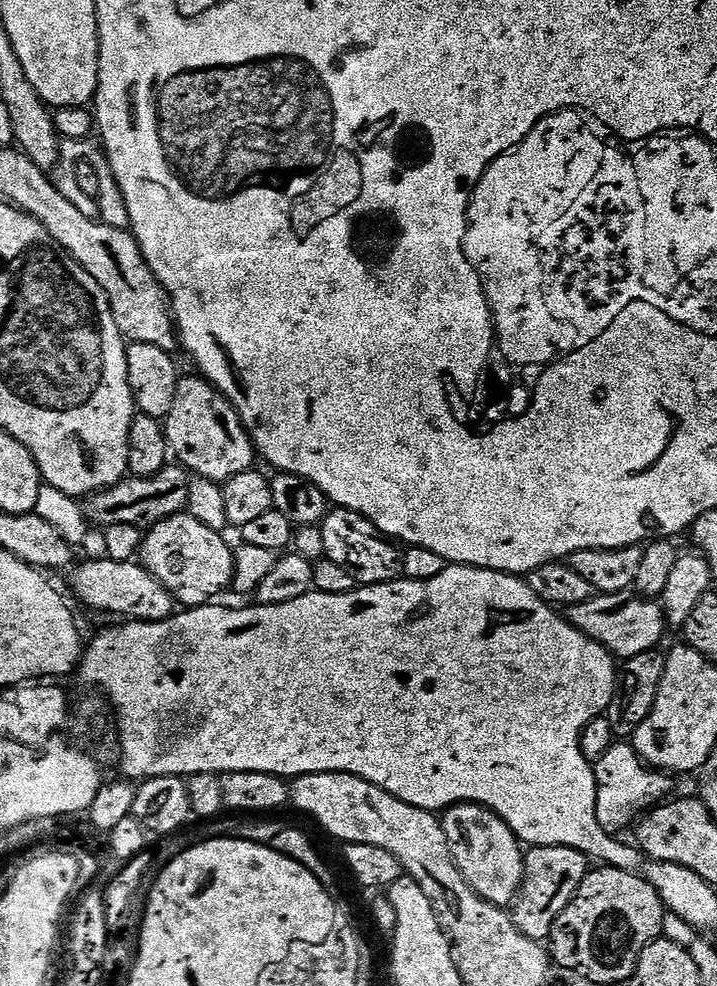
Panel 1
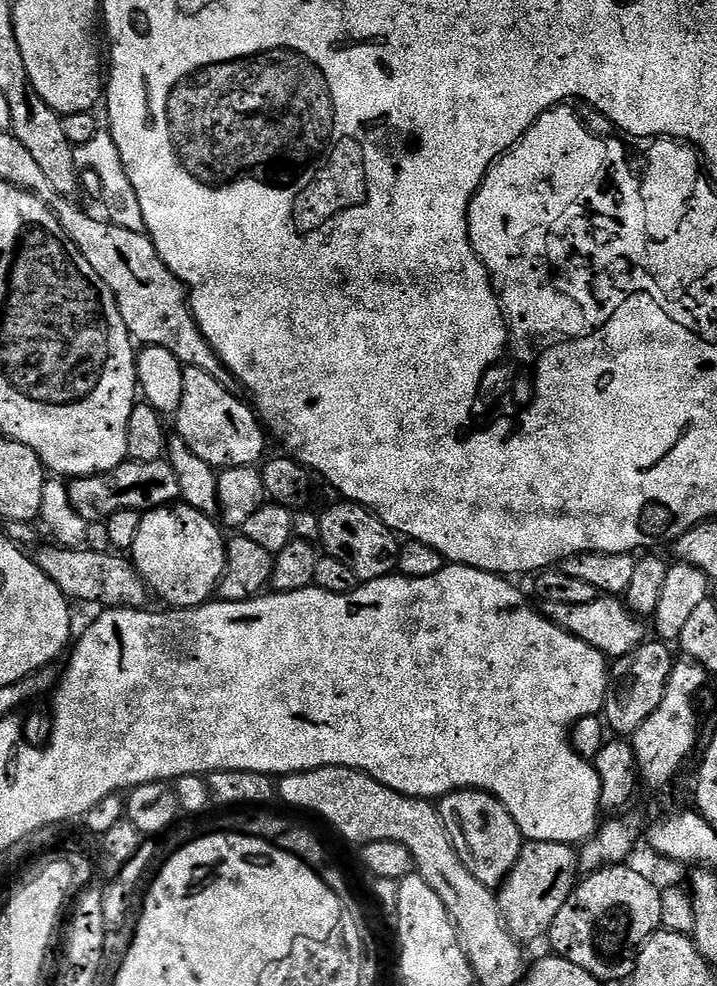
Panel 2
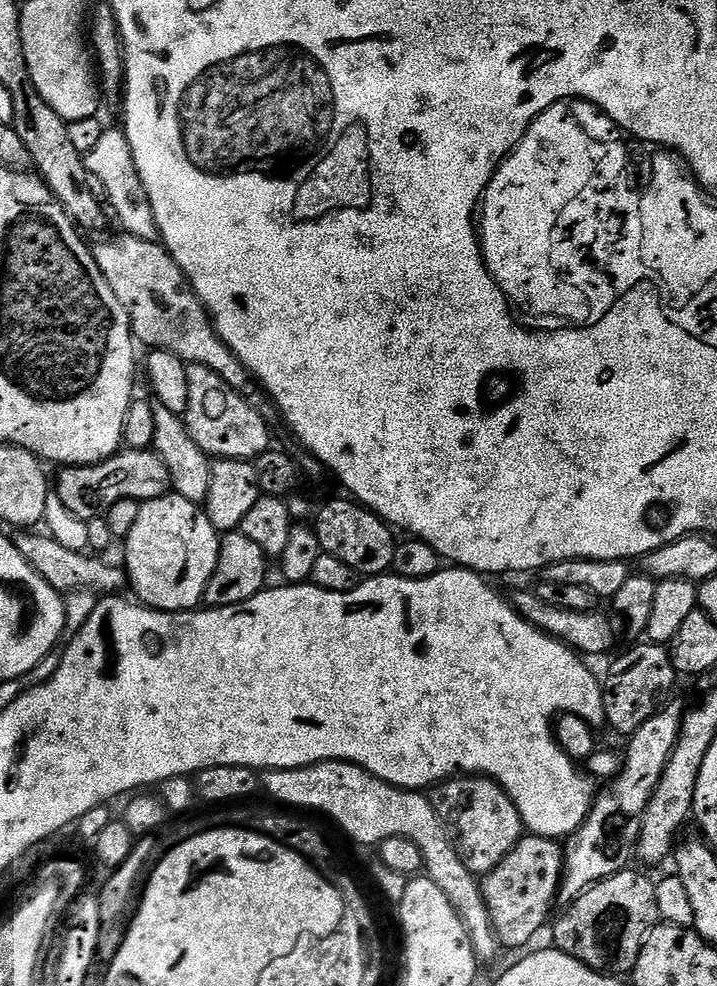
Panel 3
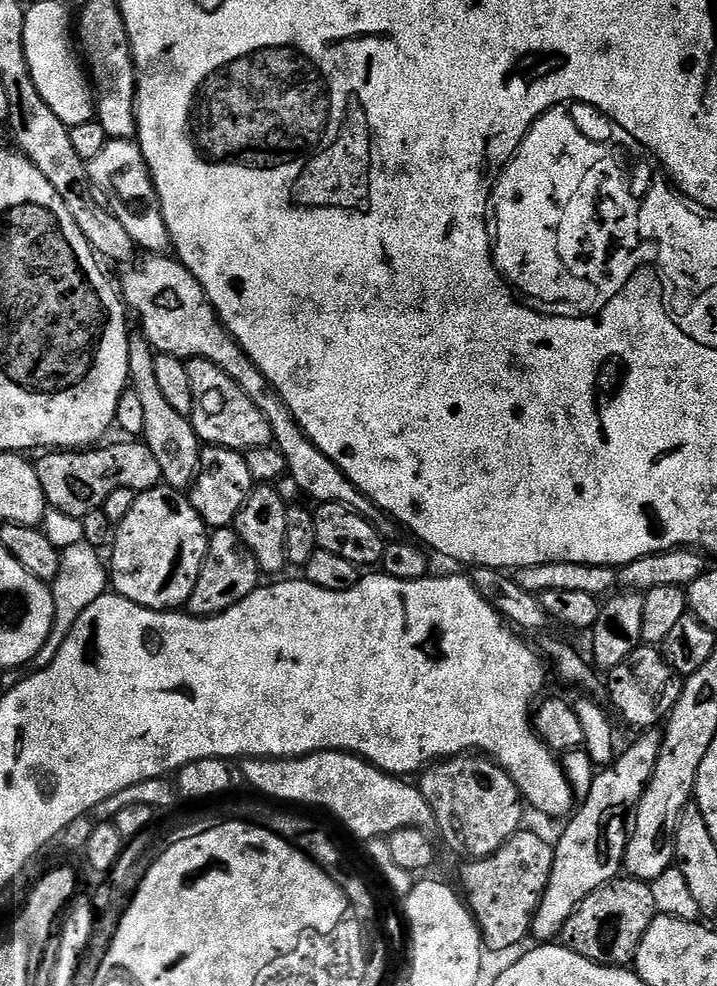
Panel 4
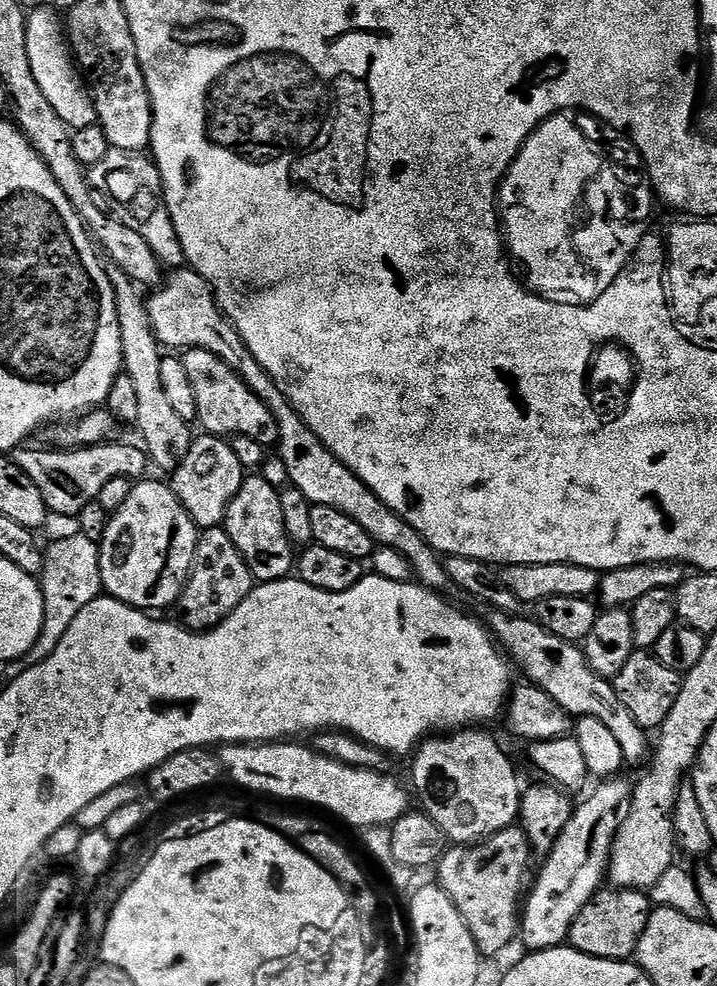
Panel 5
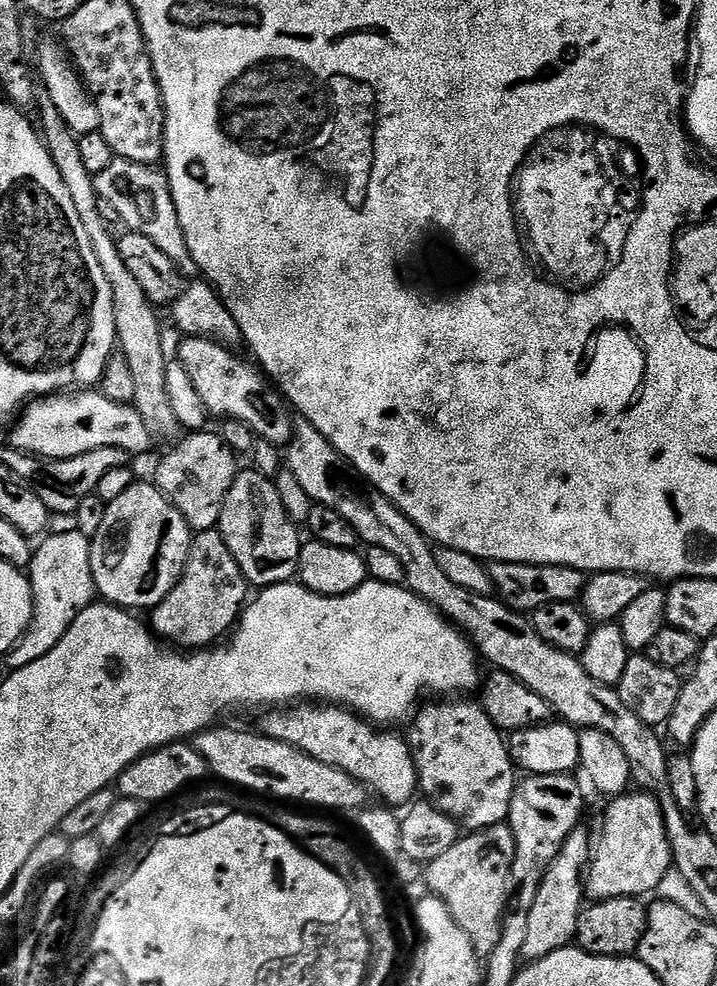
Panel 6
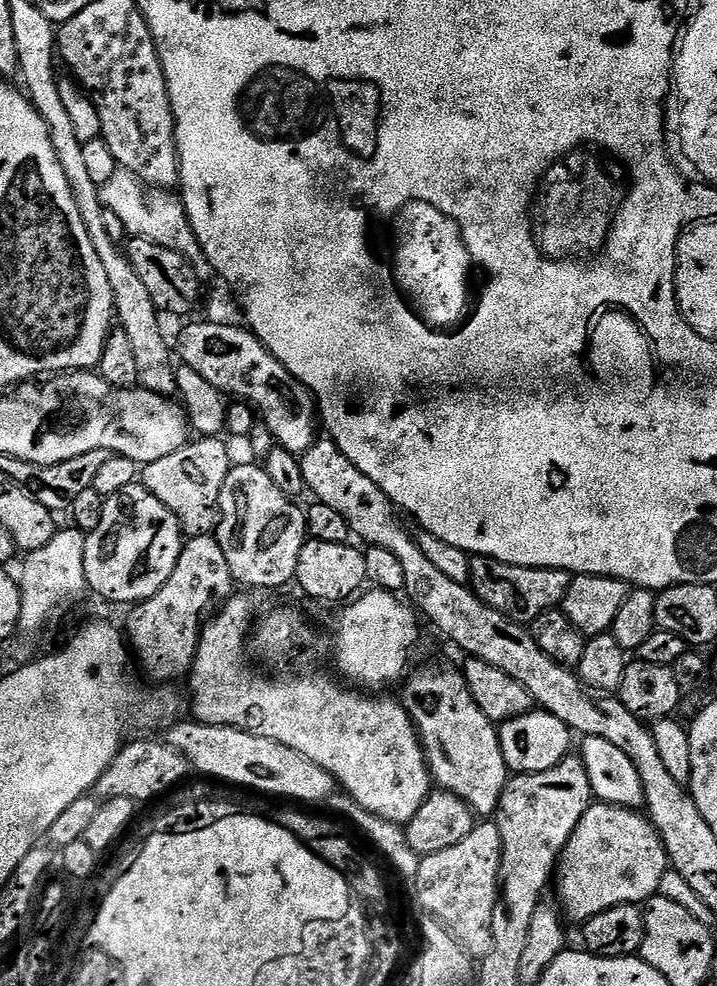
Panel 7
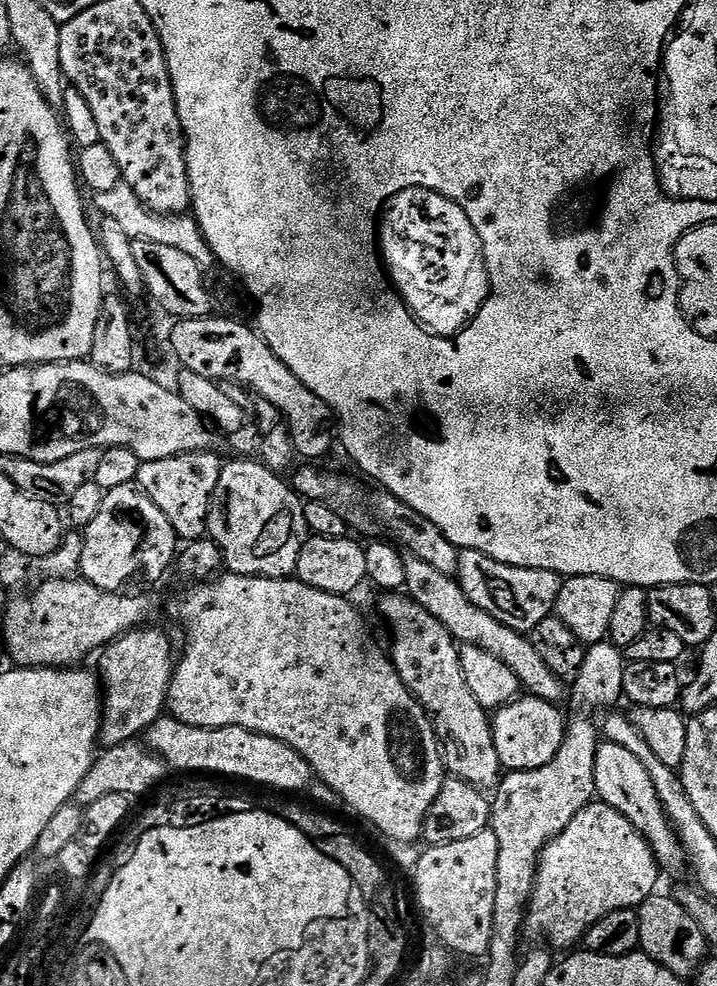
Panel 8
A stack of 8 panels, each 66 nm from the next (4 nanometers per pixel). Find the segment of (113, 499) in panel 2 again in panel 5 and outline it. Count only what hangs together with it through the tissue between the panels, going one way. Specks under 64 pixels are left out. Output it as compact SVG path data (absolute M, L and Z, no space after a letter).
M116 443L89 444L52 452L39 452L36 448L21 446L11 453L10 459L32 479L38 490L42 490L42 498L49 512L79 516L82 510L86 510L86 506L99 501L102 489L114 482L114 478L125 476L136 482L150 468L148 453L143 447Z

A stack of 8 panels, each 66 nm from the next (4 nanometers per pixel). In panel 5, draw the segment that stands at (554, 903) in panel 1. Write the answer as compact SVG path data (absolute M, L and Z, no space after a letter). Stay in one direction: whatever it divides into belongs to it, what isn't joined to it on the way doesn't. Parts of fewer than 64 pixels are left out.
M520 826L502 830L489 840L480 841L479 844L449 847L444 857L440 859L438 887L452 899L458 914L462 914L470 934L476 940L481 957L488 958L488 956L498 955L499 952L507 950L508 943L512 939L514 941L517 939L522 915L522 897L526 892L524 879L528 876L528 867L531 866L532 859L534 859L532 843L528 840L528 835L524 832L523 827Z

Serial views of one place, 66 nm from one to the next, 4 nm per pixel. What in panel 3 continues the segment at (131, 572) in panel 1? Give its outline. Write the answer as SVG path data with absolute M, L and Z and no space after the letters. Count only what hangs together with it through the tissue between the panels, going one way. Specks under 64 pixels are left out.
M20 530L15 533L14 543L16 549L22 554L22 558L26 562L30 562L30 566L36 573L44 579L49 586L55 588L61 594L73 593L77 590L91 590L96 594L116 594L121 590L120 587L125 587L126 573L123 567L112 564L107 564L104 558L96 554L89 554L87 551L75 552L74 550L66 550L66 546L60 545L54 537L45 534L40 530Z

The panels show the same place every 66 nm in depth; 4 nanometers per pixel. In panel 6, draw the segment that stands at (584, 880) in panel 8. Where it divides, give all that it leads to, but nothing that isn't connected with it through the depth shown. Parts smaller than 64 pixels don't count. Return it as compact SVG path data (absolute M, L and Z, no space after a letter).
M643 790L620 794L604 812L600 837L595 837L590 863L586 869L586 896L589 901L655 893L672 863L672 847L666 834L659 799Z

